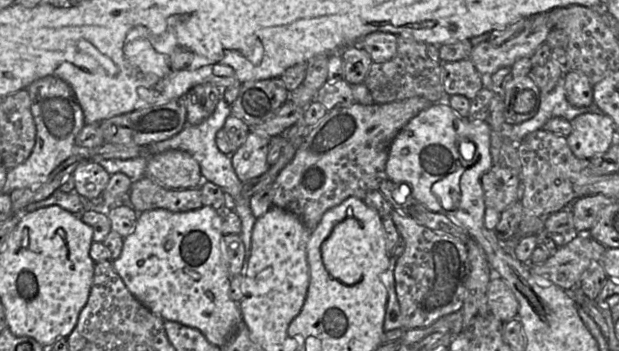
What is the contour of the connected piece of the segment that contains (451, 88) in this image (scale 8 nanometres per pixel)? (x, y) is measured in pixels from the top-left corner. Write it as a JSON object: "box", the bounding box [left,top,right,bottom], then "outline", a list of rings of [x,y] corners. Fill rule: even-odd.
{"box":[443,59,485,99],"outline":[[[470,59],[445,62],[443,68],[443,87],[449,96],[462,95],[474,99],[485,86],[485,78],[475,69]]]}

